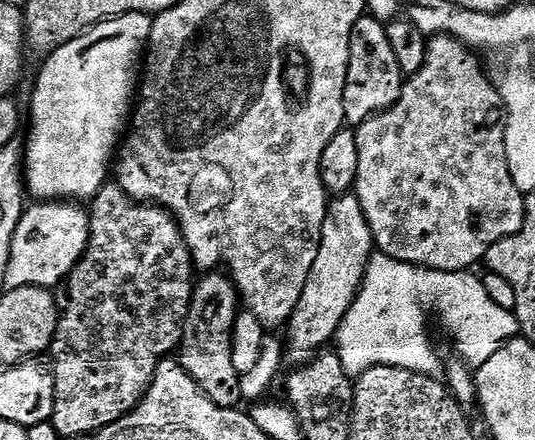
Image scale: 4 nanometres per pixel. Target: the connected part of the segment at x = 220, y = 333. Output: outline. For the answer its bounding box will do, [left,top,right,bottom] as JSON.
[181,270,243,408]

